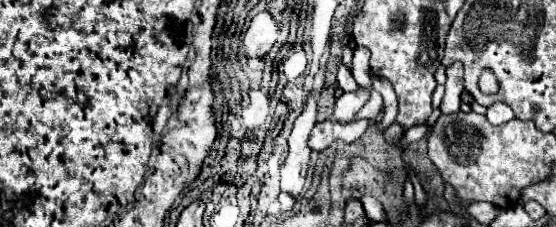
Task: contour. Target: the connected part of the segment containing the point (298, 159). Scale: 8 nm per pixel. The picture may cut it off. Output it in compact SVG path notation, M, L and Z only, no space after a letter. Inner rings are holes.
M326 49L326 53L320 59L320 71L314 77L314 93L308 97L308 105L304 107L302 115L294 121L294 129L290 133L288 145L288 157L282 165L282 191L290 193L294 199L302 193L304 189L304 177L306 177L306 169L308 169L308 159L310 159L310 147L308 147L308 135L316 123L316 97L324 85L324 69L326 69L326 61L328 61L330 51Z

